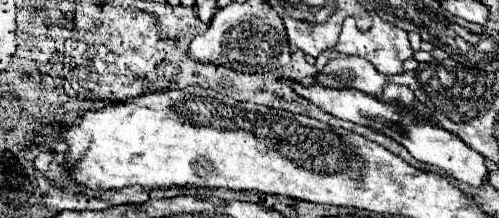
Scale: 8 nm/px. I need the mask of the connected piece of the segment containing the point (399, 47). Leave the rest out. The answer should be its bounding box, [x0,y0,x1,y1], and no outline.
[316,16,412,74]

